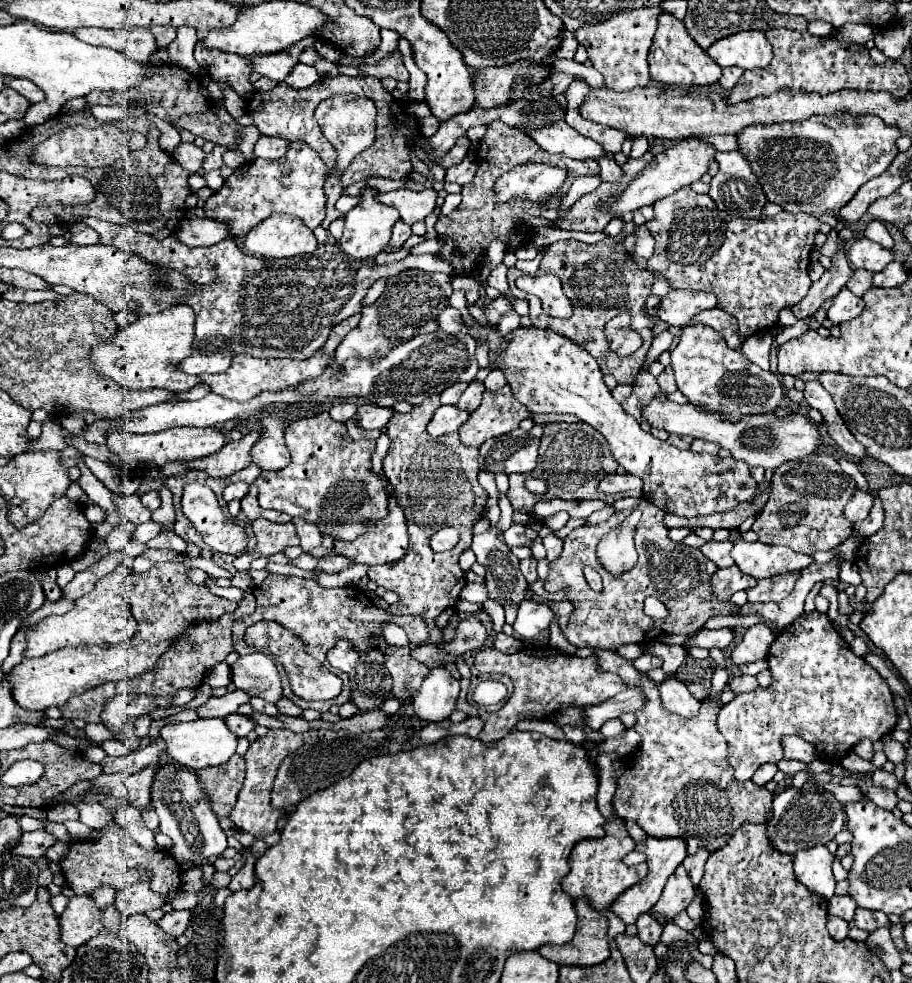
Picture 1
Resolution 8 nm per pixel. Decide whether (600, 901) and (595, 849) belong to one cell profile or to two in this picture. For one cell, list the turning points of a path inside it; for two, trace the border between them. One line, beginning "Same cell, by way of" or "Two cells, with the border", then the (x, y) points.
Same cell, by way of (595, 874)

